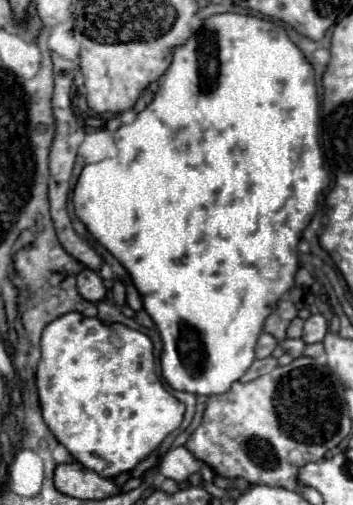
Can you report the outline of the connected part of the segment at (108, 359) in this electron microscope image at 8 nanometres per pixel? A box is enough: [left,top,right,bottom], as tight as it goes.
[36,313,184,477]

